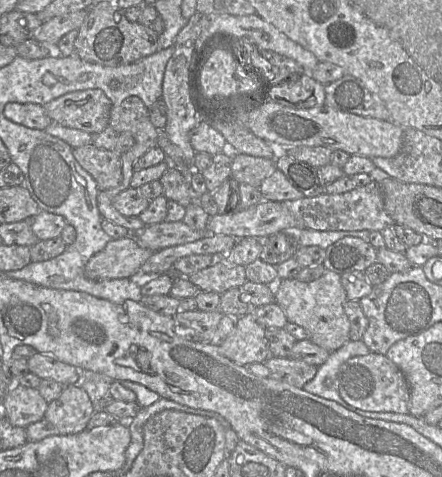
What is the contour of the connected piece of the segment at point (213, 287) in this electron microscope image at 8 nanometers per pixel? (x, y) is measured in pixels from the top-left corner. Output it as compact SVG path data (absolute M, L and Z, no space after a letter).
M216 258L209 267L191 274L188 279L201 291L222 294L232 288L241 288L247 281L246 267L228 264L224 259Z

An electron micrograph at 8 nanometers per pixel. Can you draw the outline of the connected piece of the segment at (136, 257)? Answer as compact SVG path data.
M136 235L110 240L104 249L90 258L84 275L90 280L137 278L140 268L154 252L141 247Z

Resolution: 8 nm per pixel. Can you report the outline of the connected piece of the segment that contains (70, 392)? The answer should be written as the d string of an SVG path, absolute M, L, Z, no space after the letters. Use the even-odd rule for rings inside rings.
M80 384L64 386L58 398L51 401L44 418L57 429L58 435L77 434L88 428L95 412L87 392Z

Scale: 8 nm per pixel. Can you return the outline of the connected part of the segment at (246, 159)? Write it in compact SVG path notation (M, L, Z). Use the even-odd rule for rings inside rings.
M234 153L231 177L238 183L259 188L262 181L276 169L275 159Z

